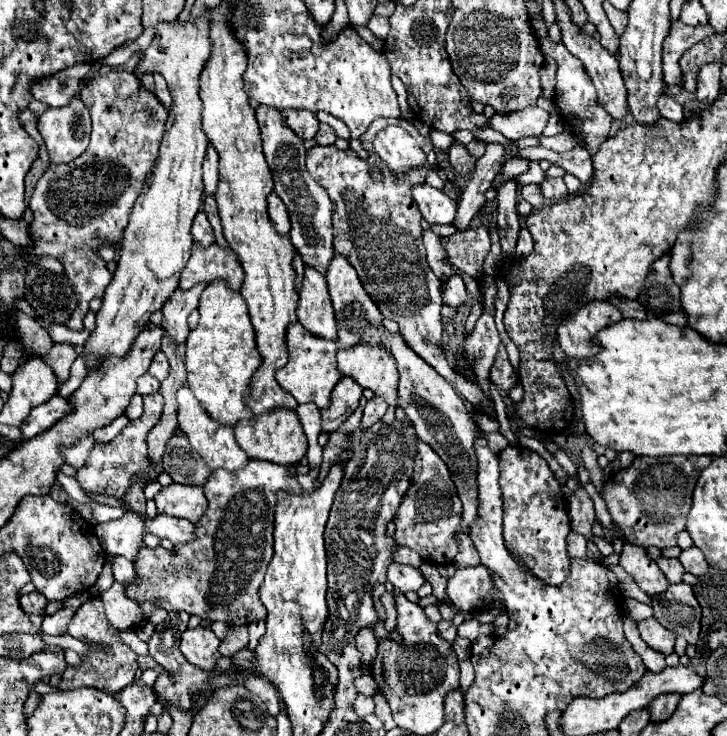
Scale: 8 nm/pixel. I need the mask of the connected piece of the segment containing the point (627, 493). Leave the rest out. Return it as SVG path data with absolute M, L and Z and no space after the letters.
M636 456L630 468L610 476L608 490L604 490L604 502L612 520L622 528L624 538L644 548L676 546L676 534L686 526L694 484L710 460L710 456Z

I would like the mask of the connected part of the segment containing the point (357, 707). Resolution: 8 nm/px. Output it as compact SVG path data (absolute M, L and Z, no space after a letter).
M358 694L358 698L356 698L354 704L352 704L352 710L354 710L360 718L364 718L364 716L368 716L368 714L374 712L374 702L372 702L370 696Z

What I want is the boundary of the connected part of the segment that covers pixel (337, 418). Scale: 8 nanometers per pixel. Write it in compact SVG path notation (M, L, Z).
M342 376L330 396L330 406L322 410L322 430L334 432L340 424L358 408L362 398L362 386L350 376Z

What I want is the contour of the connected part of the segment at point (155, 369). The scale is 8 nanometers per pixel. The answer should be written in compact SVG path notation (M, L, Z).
M160 350L160 352L154 356L154 360L152 360L152 364L150 364L148 372L150 372L154 378L158 378L158 380L162 382L162 380L168 376L168 370L170 370L168 358L166 358L166 354Z

